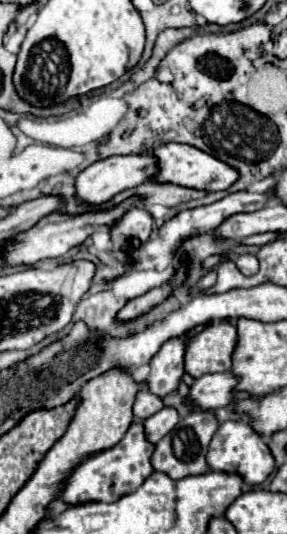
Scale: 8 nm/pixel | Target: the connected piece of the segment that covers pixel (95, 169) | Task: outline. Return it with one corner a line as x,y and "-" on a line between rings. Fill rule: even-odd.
128,154
128,156
110,156
94,162
86,170
82,170
76,178
76,196
86,204
104,204
118,192
126,188
134,188
148,178
154,178
158,172
158,158
154,154

